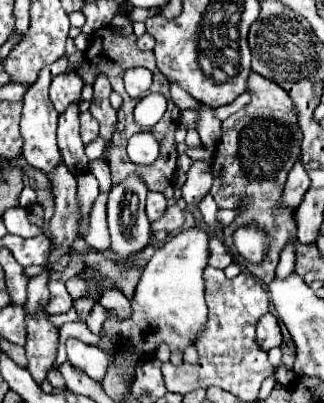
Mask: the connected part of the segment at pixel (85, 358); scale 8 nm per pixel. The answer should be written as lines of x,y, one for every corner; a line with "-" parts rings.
69,338
67,342
67,356
69,356
69,362
83,370
91,380
95,382
101,382
105,372
107,372
107,364
109,364
109,356
107,352
99,350
97,346
91,346
91,344
85,344
77,338

